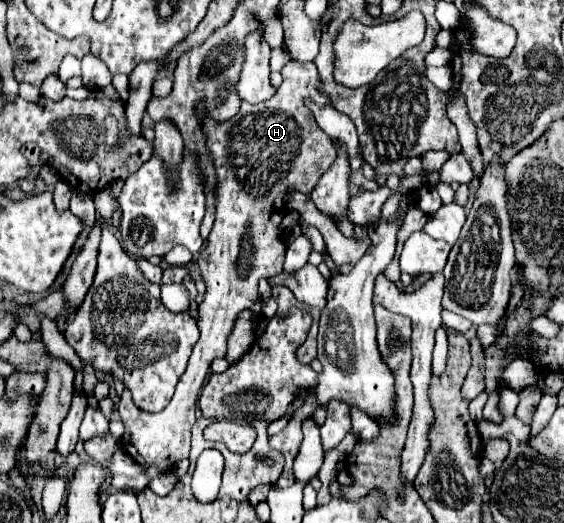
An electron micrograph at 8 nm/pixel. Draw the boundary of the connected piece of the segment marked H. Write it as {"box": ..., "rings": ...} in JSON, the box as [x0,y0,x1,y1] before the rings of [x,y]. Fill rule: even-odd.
{"box":[119,62,335,472],"rings":[[[287,62],[281,70],[283,84],[263,104],[241,102],[241,110],[229,124],[219,124],[199,110],[203,128],[207,132],[207,148],[213,154],[215,170],[219,176],[219,204],[215,212],[215,224],[207,238],[205,250],[199,254],[197,264],[201,266],[207,292],[203,302],[197,306],[197,326],[201,338],[193,348],[189,366],[179,380],[171,402],[157,414],[143,412],[131,400],[127,388],[119,400],[119,414],[125,426],[121,448],[129,452],[135,462],[143,468],[157,466],[161,472],[169,472],[179,460],[189,454],[193,412],[205,382],[211,362],[227,354],[227,340],[235,326],[237,316],[243,310],[253,314],[253,334],[261,322],[261,304],[257,302],[257,284],[263,276],[277,276],[283,272],[285,244],[279,236],[279,224],[285,216],[285,190],[293,186],[297,190],[313,190],[319,176],[335,160],[335,148],[331,138],[317,126],[313,114],[305,108],[303,100],[311,98],[321,106],[331,106],[327,96],[317,88],[319,74],[313,62],[299,64]],[[157,422],[161,430],[157,434]]]}

